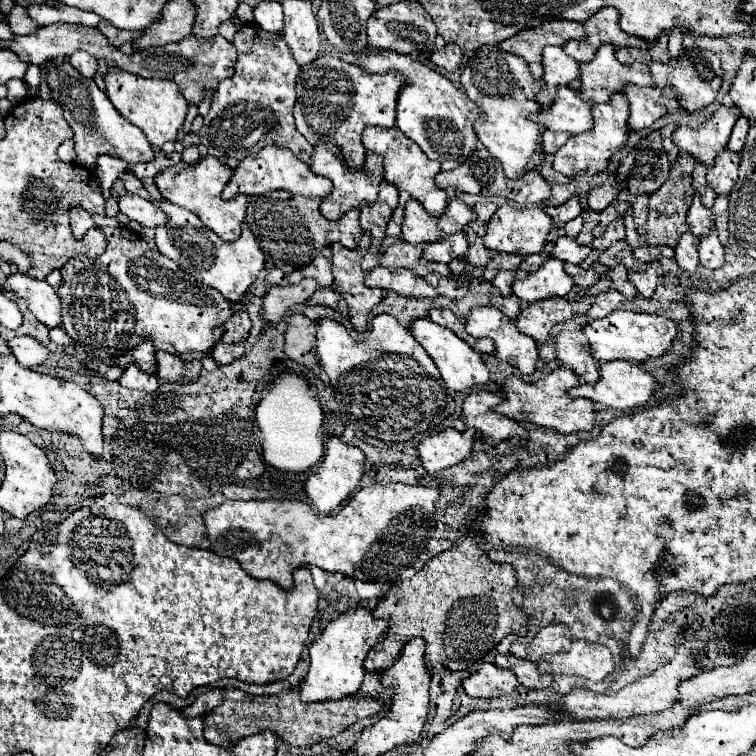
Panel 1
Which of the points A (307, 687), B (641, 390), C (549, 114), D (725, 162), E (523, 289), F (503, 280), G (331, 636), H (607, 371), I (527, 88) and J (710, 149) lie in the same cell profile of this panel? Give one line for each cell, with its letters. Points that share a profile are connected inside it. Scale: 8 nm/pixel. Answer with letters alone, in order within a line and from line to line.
A G
B H
C
D
E
F
I
J

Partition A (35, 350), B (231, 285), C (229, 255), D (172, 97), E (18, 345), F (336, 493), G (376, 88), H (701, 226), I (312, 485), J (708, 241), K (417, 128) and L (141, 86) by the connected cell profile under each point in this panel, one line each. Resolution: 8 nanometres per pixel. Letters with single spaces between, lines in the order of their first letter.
A E
B C
D L
F I
G
H
J
K

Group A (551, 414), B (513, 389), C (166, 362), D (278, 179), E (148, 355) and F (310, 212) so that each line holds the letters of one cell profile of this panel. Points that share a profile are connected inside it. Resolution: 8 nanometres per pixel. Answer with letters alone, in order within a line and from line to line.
A B
C
D
E
F

